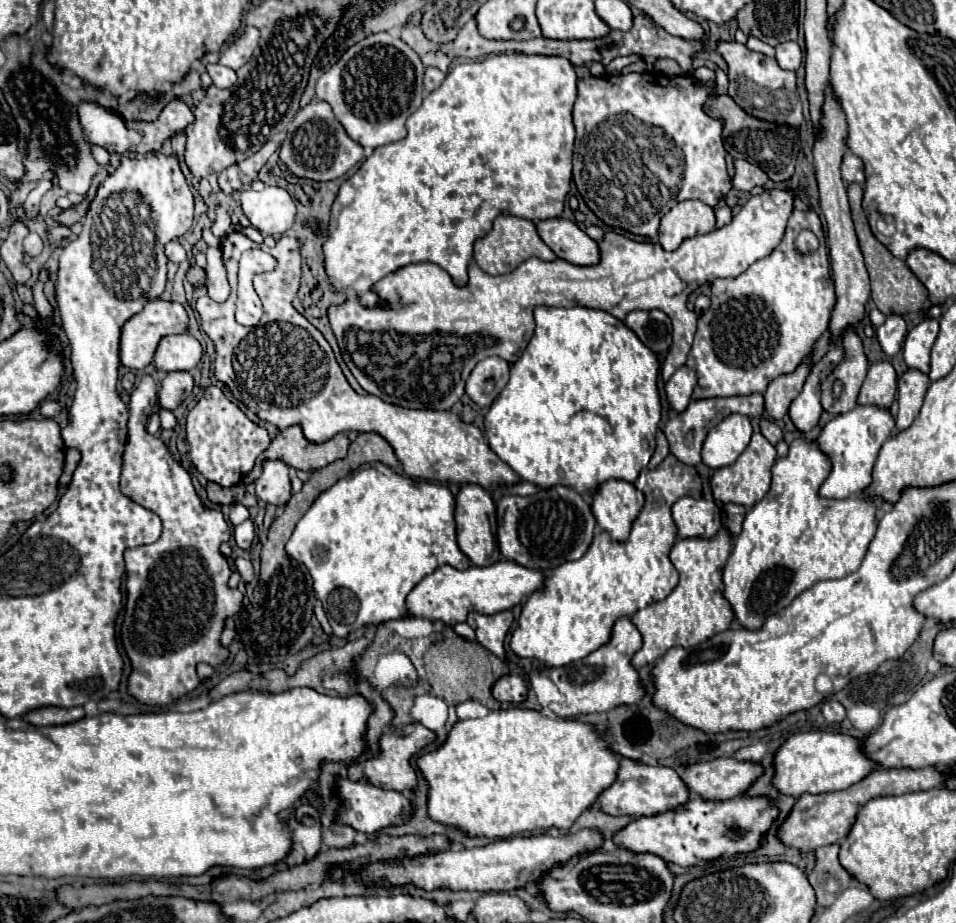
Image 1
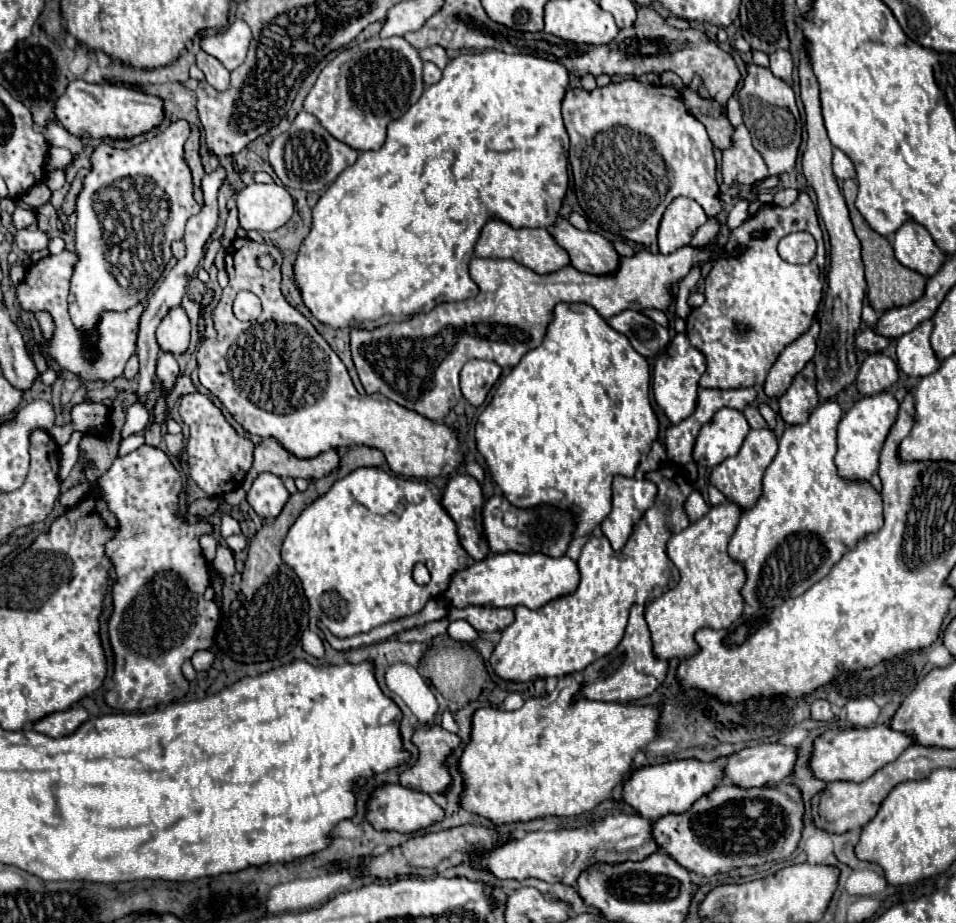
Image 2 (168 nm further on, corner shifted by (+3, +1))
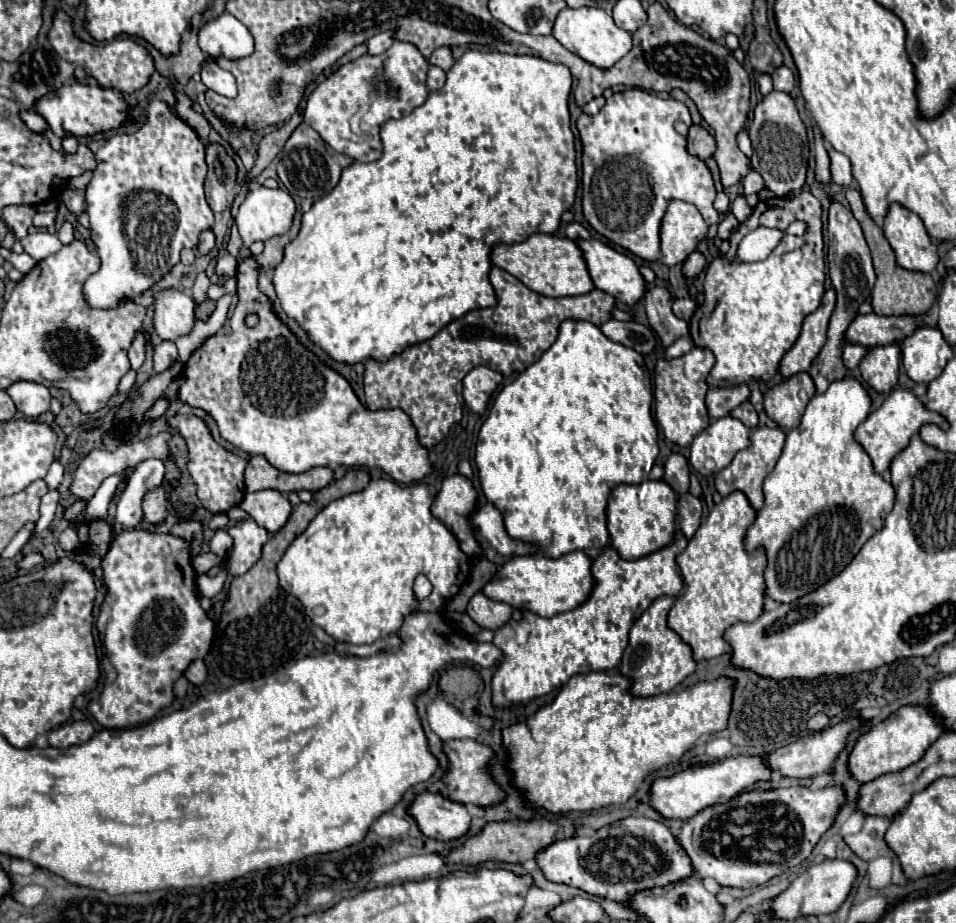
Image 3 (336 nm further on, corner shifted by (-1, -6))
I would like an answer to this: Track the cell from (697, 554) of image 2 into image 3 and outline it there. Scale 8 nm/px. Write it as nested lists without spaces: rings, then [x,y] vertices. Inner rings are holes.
[[[733,491],[719,505],[715,505],[715,509],[709,513],[709,517],[697,529],[695,537],[687,543],[687,549],[677,557],[679,569],[685,579],[685,589],[681,591],[679,599],[675,601],[675,605],[669,611],[669,627],[675,633],[679,633],[687,645],[691,645],[695,661],[729,653],[731,647],[723,639],[725,629],[739,621],[755,621],[763,613],[763,601],[765,601],[763,571],[767,567],[767,555],[765,555],[763,547],[749,553],[743,545],[747,529],[755,521],[755,515],[757,515],[757,511],[751,507],[749,499],[741,491]]]

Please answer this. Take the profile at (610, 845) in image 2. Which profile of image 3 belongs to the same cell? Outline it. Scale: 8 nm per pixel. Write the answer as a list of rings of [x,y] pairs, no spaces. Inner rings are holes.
[[[627,817],[623,823],[617,821],[589,837],[575,835],[571,839],[555,841],[537,855],[537,865],[549,881],[567,883],[595,897],[605,897],[617,903],[629,903],[639,891],[665,887],[667,883],[695,875],[691,859],[687,859],[687,853],[679,847],[671,829],[663,821],[645,817]]]

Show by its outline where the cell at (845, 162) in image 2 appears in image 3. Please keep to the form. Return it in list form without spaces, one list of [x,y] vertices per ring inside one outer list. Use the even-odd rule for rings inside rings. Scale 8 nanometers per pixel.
[[[827,147],[827,153],[829,153],[829,159],[831,159],[831,165],[829,165],[831,181],[837,183],[837,185],[843,185],[843,187],[851,185],[851,181],[853,181],[851,161],[843,153],[835,151],[833,147]]]

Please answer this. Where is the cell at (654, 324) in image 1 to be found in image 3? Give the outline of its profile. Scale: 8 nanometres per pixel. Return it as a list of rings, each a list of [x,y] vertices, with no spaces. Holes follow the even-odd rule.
[[[607,321],[601,325],[601,331],[615,343],[623,343],[625,347],[631,347],[635,351],[639,351],[641,355],[647,355],[653,351],[657,337],[655,333],[639,323],[633,321]]]

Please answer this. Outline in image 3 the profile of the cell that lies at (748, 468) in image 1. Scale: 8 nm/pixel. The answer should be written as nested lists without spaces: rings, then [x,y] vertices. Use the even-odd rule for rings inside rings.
[[[757,427],[751,431],[751,445],[743,451],[739,451],[735,455],[735,459],[725,467],[721,469],[717,475],[715,475],[715,489],[719,491],[721,497],[727,497],[731,491],[739,489],[747,495],[747,499],[751,501],[751,505],[755,509],[761,509],[763,507],[763,479],[773,471],[781,451],[783,451],[783,443],[785,443],[785,431],[781,427]]]

